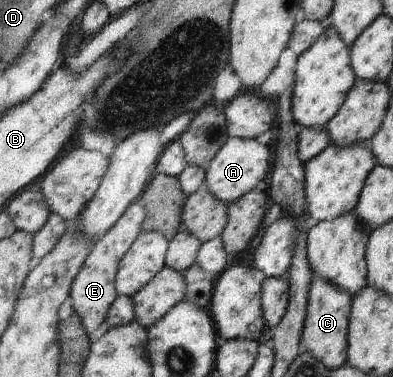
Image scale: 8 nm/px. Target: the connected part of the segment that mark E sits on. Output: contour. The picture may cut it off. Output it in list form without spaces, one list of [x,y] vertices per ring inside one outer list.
[[[140,200],[134,202],[119,219],[119,222],[104,236],[98,239],[92,248],[91,254],[84,262],[83,269],[76,276],[71,285],[73,306],[78,315],[81,315],[83,324],[88,333],[94,333],[107,321],[108,314],[115,301],[119,298],[115,281],[120,262],[131,249],[132,244],[143,232],[143,223],[147,218],[147,208]]]

